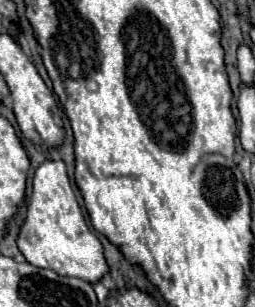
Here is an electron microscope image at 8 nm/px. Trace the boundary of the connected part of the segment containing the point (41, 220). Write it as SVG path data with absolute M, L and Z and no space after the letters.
M45 160L35 170L33 190L27 200L27 216L17 236L17 248L29 264L51 268L59 276L75 276L93 284L109 272L103 258L103 246L83 218L63 160Z

